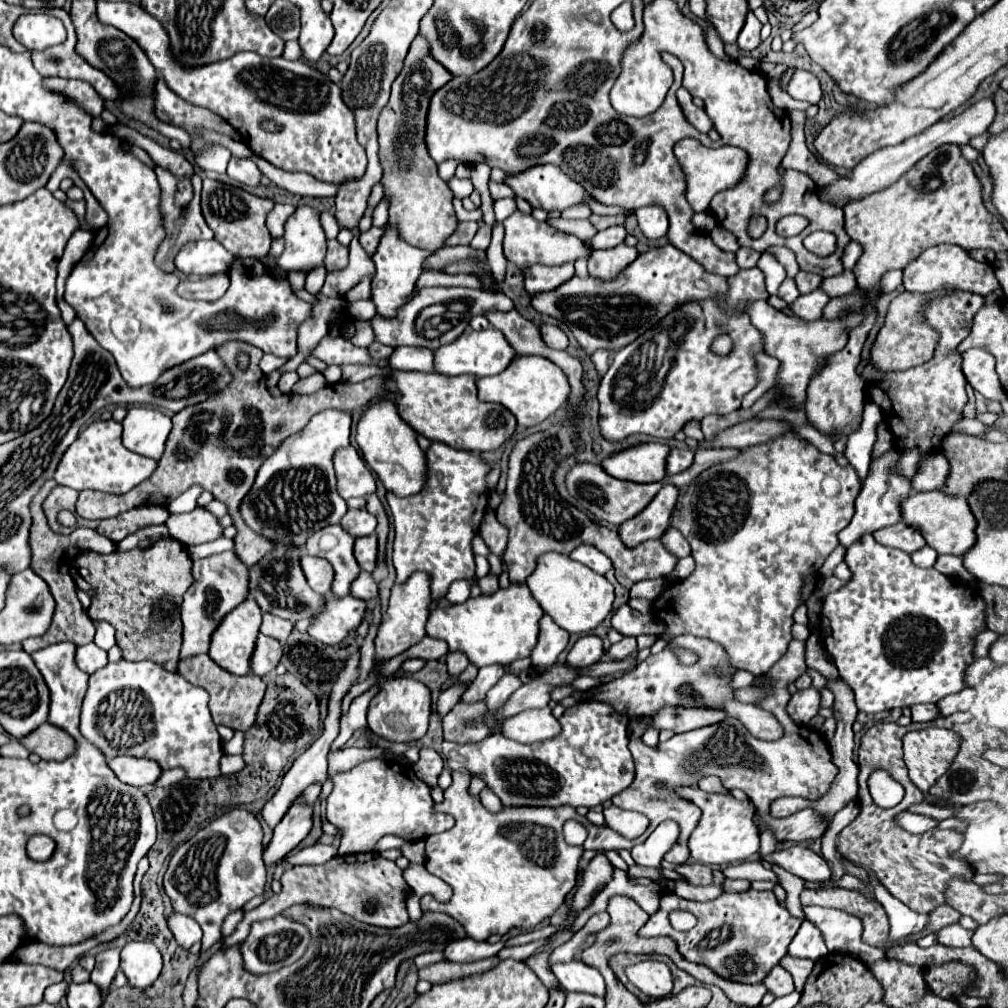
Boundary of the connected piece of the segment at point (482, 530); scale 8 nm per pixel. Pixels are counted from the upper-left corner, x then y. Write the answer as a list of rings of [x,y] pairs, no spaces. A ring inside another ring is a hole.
[[[487,509],[485,517],[481,521],[481,527],[479,527],[479,535],[483,537],[483,541],[487,543],[491,553],[497,555],[503,563],[503,553],[505,553],[505,547],[507,547],[507,535],[509,533],[507,533],[507,527],[499,525],[493,509]]]

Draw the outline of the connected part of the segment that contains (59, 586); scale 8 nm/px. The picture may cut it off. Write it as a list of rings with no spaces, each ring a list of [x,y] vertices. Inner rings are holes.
[[[49,479],[41,489],[39,493],[31,499],[31,517],[33,517],[33,525],[31,525],[31,537],[29,537],[29,545],[31,545],[31,569],[43,577],[43,581],[49,585],[51,589],[51,595],[55,599],[55,613],[53,613],[53,623],[49,627],[49,631],[37,639],[25,639],[21,643],[21,647],[27,651],[27,653],[35,653],[43,647],[49,647],[49,645],[55,645],[55,643],[63,643],[63,641],[69,641],[69,643],[75,643],[75,645],[85,645],[85,643],[91,643],[93,637],[95,637],[95,625],[93,621],[87,617],[83,605],[79,603],[77,595],[75,595],[75,583],[73,579],[69,577],[69,559],[75,559],[83,549],[95,549],[95,553],[113,553],[115,551],[115,545],[113,541],[107,541],[107,539],[101,539],[97,533],[91,533],[91,531],[73,531],[69,537],[65,535],[57,535],[49,529],[47,525],[47,519],[43,515],[43,509],[41,509],[41,503],[43,499],[49,495],[49,491],[55,487],[57,483],[53,479]]]

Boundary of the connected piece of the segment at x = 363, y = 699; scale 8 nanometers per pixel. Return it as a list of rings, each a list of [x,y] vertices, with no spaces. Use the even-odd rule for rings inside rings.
[[[379,683],[373,685],[367,693],[359,695],[359,697],[351,703],[349,711],[341,717],[341,733],[339,733],[339,737],[335,739],[335,743],[333,743],[333,747],[331,747],[329,753],[341,749],[341,747],[351,739],[351,735],[353,735],[357,729],[365,729],[365,727],[367,727],[367,723],[365,723],[365,711],[367,711],[369,701],[377,695],[377,691],[379,691]]]

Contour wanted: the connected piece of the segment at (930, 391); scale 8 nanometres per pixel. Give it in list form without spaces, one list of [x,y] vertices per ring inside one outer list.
[[[953,291],[935,299],[929,299],[923,305],[923,319],[939,333],[935,355],[931,361],[911,367],[907,371],[879,371],[875,365],[867,363],[861,371],[861,377],[867,383],[867,399],[877,403],[883,411],[883,419],[889,431],[895,437],[895,447],[899,459],[893,465],[893,471],[907,481],[919,471],[919,465],[925,457],[941,451],[943,439],[953,433],[953,427],[963,419],[963,409],[967,405],[967,379],[961,371],[961,353],[957,345],[969,335],[975,313],[985,305],[985,297],[967,291]]]

